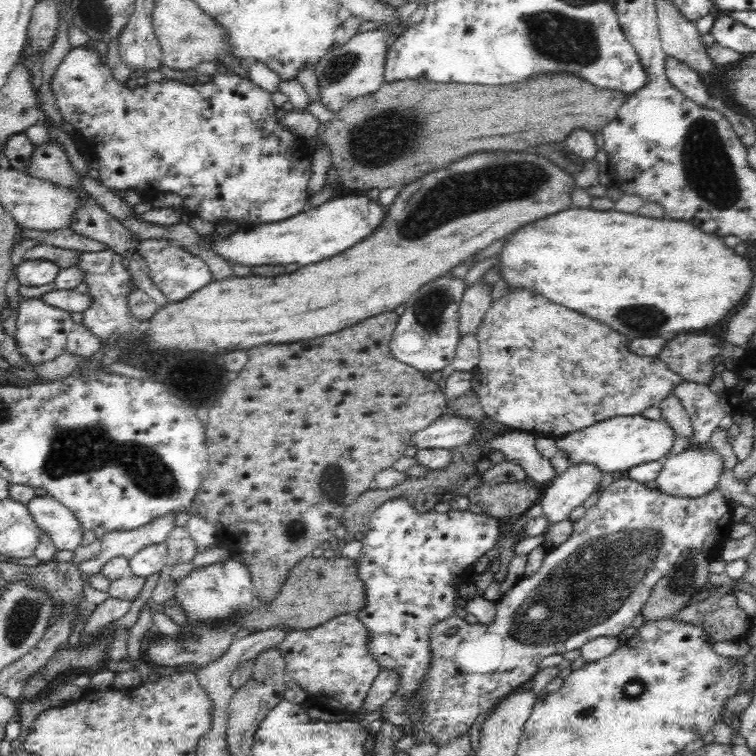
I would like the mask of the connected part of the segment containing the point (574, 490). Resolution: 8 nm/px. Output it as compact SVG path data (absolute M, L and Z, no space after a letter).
M570 465L562 476L558 476L550 487L543 490L538 501L544 517L548 519L548 528L542 532L544 538L552 525L569 519L572 510L583 506L590 495L596 494L603 476L594 465Z

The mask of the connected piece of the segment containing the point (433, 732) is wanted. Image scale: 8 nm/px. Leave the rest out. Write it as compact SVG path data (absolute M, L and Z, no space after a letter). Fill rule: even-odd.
M628 478L613 482L600 492L597 503L575 522L570 538L548 549L538 572L523 577L494 601L496 614L491 624L467 624L454 614L432 627L428 634L430 664L418 684L418 690L406 694L412 705L420 711L420 718L410 728L400 726L401 732L414 737L416 744L443 747L449 740L466 735L480 714L490 716L496 704L532 680L540 670L538 664L543 658L580 649L598 637L621 637L621 632L630 628L640 614L654 585L672 571L684 550L704 553L710 559L718 556L718 548L729 540L728 534L734 523L732 508L731 502L718 487L698 498L684 498L646 488L644 484ZM450 628L457 628L457 633L446 637L444 632Z

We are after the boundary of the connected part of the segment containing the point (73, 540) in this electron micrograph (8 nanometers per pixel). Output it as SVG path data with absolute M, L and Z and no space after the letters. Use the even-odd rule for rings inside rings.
M48 494L34 496L26 507L40 532L50 536L57 550L74 552L78 548L83 530L70 509Z

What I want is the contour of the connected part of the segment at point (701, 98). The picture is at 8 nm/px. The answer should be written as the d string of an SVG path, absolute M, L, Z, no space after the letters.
M666 56L664 60L665 73L672 86L683 92L690 100L703 106L708 100L709 94L706 88L707 82L700 79L698 72L692 70L685 62Z

